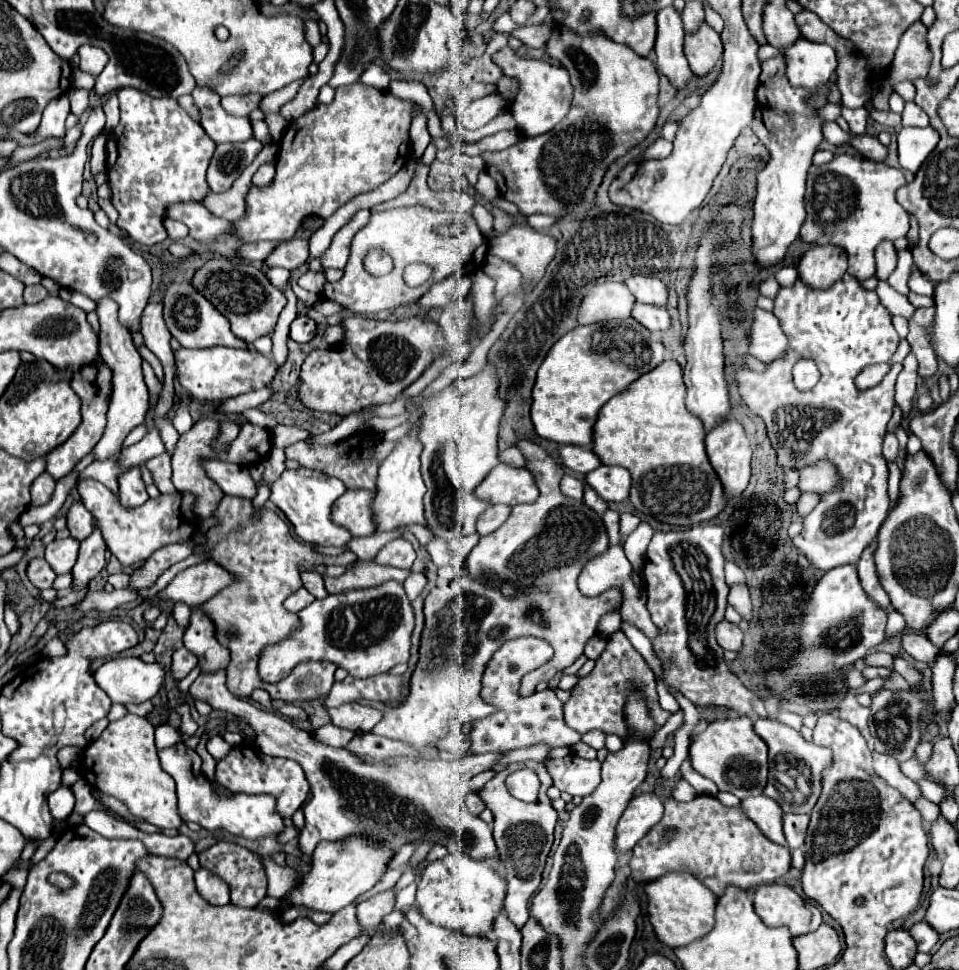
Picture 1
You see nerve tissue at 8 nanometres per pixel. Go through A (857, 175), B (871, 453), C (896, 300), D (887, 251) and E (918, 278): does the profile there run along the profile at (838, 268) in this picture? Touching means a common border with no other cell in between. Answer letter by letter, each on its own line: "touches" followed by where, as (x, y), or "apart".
A: touches (836, 246)
B: touches (820, 289)
C: apart
D: apart
E: apart

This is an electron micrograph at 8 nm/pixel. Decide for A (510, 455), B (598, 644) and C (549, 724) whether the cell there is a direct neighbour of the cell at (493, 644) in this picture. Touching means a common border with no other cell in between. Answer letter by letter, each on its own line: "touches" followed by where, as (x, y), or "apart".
A: touches (523, 456)
B: touches (587, 641)
C: touches (521, 678)

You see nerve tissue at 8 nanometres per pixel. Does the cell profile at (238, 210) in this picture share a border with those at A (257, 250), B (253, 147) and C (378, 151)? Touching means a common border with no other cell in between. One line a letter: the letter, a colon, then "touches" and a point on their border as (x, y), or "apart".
A: apart
B: touches (240, 175)
C: touches (246, 206)

